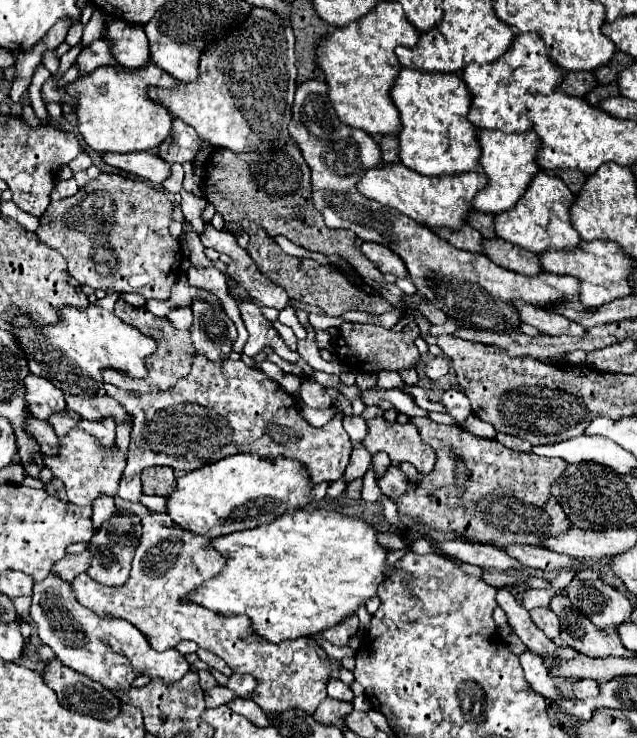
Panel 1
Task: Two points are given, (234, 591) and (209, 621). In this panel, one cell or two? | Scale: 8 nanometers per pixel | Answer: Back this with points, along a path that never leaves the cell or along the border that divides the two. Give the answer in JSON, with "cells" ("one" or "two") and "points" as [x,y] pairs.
{"cells":"two","points":[[190,602],[225,617],[242,615],[248,618]]}

